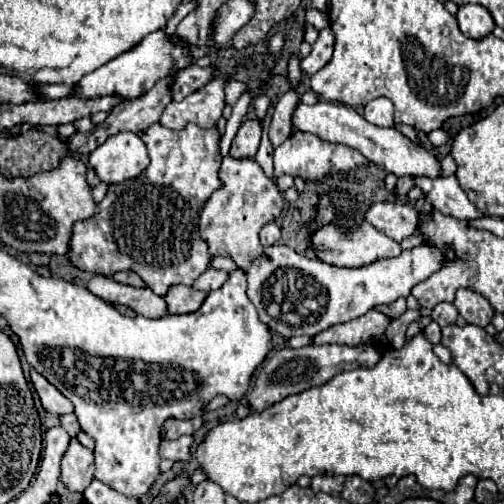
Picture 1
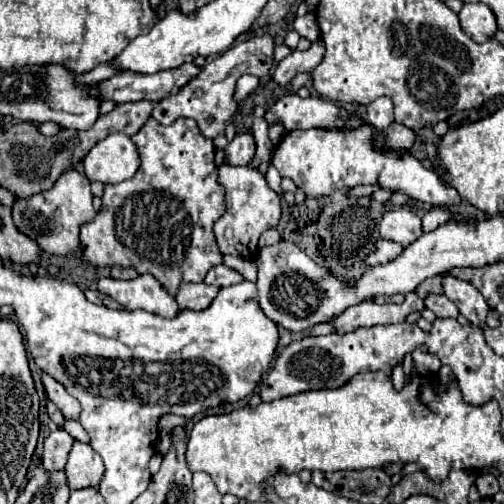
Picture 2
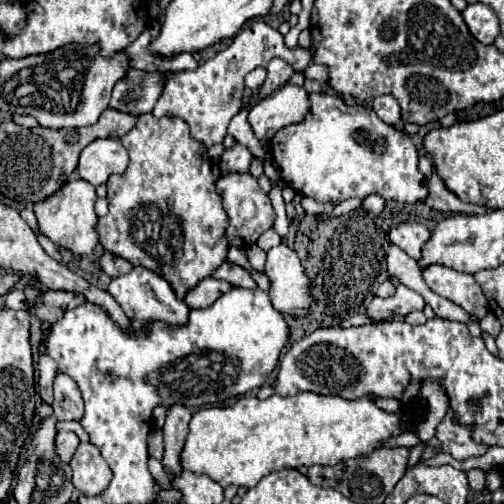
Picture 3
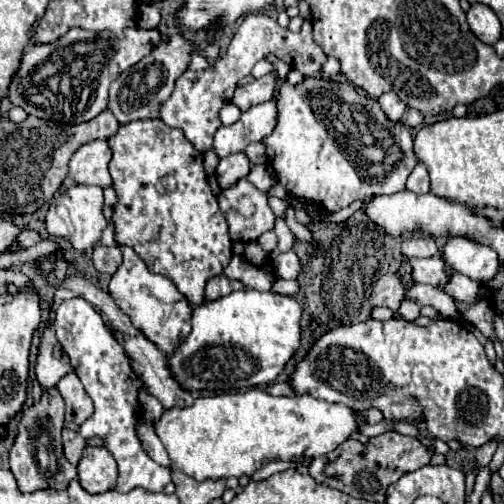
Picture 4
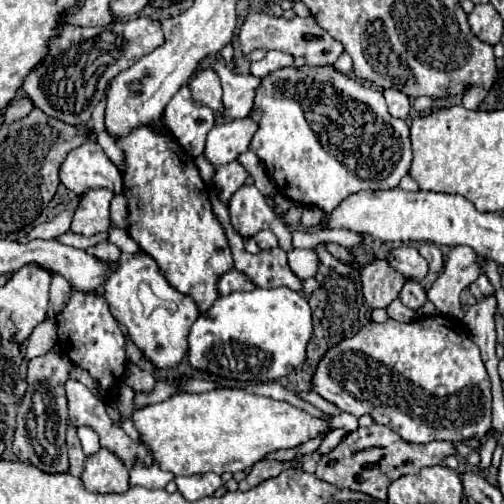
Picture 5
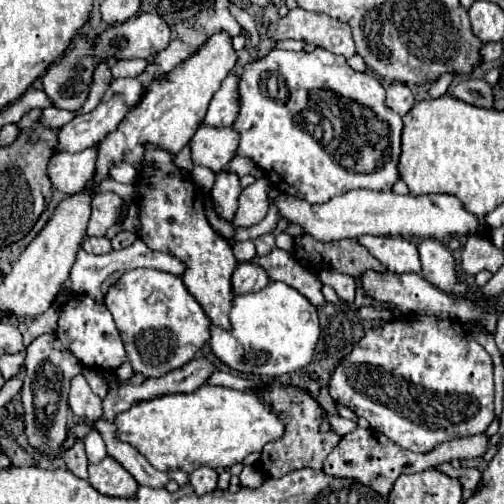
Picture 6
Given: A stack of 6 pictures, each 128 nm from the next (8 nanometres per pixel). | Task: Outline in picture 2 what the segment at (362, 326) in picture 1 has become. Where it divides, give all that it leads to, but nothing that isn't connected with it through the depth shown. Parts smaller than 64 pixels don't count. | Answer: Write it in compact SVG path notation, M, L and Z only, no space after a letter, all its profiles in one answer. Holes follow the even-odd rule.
M416 292L406 294L402 304L376 304L374 300L360 302L346 312L342 312L336 320L336 332L352 332L358 326L376 326L376 324L396 324L404 322L404 318L412 312L420 312L424 302Z

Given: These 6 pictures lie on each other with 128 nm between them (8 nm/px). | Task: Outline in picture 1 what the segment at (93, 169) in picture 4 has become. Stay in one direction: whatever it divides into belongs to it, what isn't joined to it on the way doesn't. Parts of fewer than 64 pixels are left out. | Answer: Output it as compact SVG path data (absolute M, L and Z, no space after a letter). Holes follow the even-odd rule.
M118 132L90 154L88 164L102 182L116 184L140 176L150 164L150 158L146 144L138 134Z

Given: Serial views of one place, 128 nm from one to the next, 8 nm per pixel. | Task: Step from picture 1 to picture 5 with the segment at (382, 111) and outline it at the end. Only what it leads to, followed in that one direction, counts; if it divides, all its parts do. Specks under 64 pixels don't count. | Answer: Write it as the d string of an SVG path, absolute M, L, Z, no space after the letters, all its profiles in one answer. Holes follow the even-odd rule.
M394 88L390 90L384 90L384 98L386 98L386 104L388 104L388 110L394 118L406 118L410 114L410 98L404 96L404 92L396 92Z

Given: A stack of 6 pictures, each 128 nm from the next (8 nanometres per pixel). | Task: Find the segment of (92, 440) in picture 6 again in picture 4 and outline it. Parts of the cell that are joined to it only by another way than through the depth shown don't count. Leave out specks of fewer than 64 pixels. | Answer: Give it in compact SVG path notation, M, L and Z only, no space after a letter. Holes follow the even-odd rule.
M72 298L64 300L56 311L54 330L58 342L62 344L64 352L70 358L70 364L80 378L84 390L94 402L94 416L80 426L80 436L84 440L102 436L104 446L114 454L118 462L118 482L116 490L130 492L132 488L140 486L150 492L162 492L164 486L172 480L170 470L156 464L142 448L136 436L136 412L138 412L138 390L144 382L132 372L128 356L112 332L102 322L100 314L84 300Z

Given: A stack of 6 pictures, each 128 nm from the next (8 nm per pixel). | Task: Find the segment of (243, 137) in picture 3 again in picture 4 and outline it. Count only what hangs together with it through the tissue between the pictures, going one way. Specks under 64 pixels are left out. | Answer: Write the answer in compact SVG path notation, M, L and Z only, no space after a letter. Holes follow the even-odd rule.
M226 102L222 108L220 108L220 120L222 120L222 124L224 126L230 126L230 124L234 124L238 118L240 118L240 108L236 108L234 104L230 104L230 102ZM258 142L258 144L250 144L248 148L246 148L246 156L248 156L248 160L252 162L252 164L266 164L268 160L266 160L266 150L264 150L264 146Z

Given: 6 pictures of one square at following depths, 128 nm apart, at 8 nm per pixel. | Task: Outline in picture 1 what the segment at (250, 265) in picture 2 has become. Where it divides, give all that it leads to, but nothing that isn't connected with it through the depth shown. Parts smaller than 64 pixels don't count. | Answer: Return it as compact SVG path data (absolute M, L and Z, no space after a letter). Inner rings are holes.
M216 256L216 258L212 258L210 266L212 266L212 268L218 268L218 270L226 270L226 272L232 272L232 270L238 268L238 266L234 264L232 258L224 258L224 256Z

